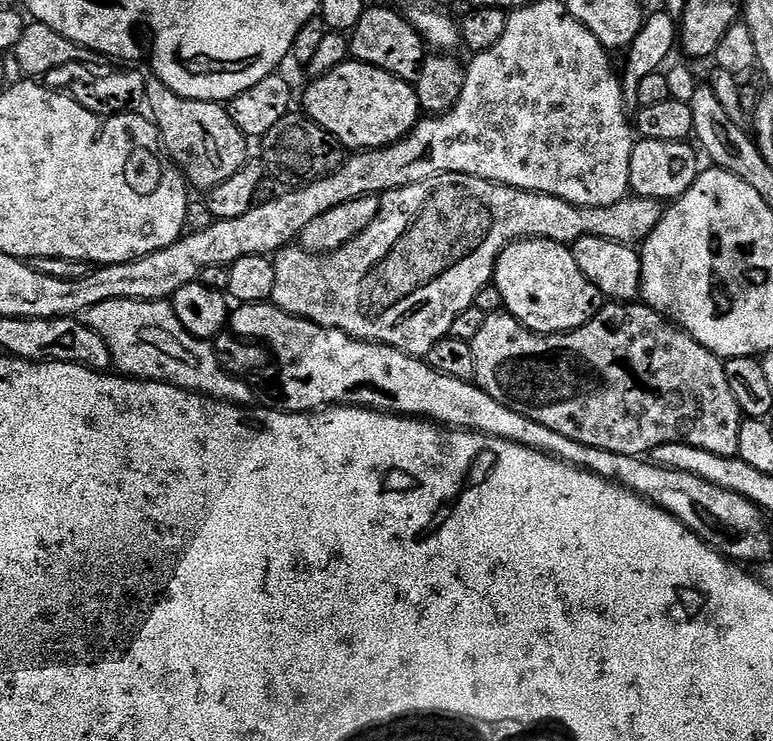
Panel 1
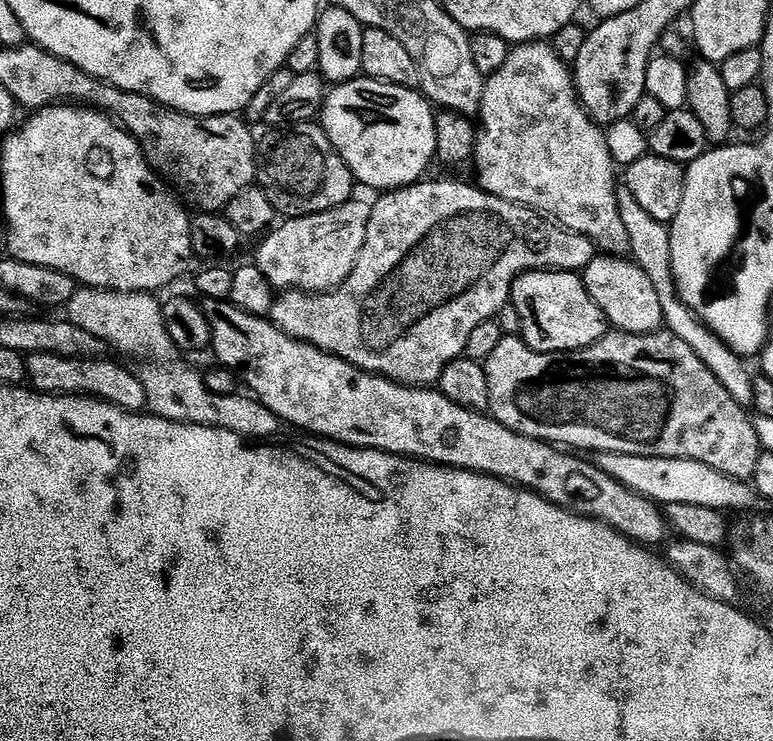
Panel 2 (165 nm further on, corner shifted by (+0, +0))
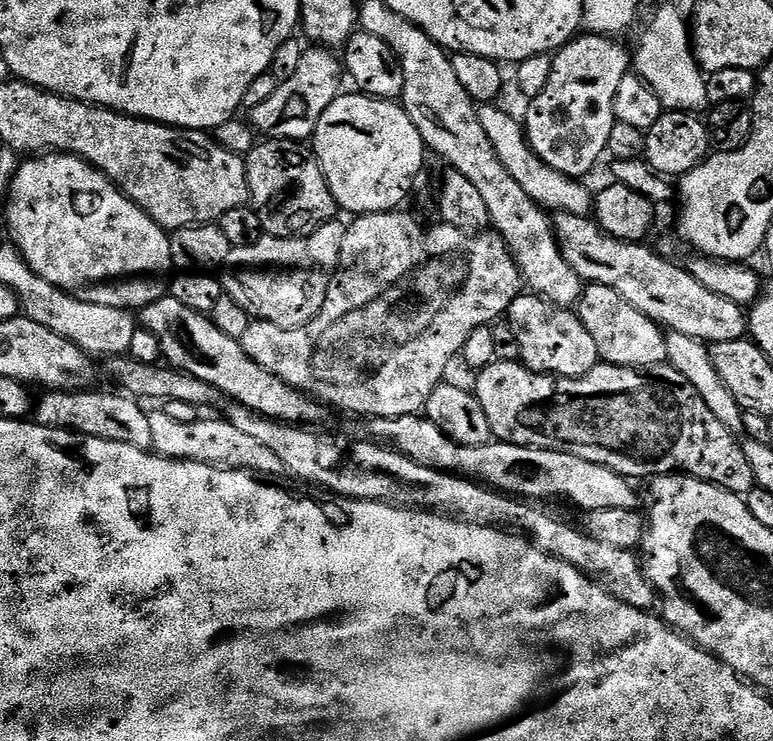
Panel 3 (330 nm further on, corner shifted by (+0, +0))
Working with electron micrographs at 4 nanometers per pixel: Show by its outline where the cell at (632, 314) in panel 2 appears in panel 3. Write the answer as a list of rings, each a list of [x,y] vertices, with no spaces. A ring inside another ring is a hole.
[[[602,284],[585,285],[578,310],[605,363],[624,367],[648,367],[661,364],[667,359],[667,337],[659,323],[636,310],[614,289]]]

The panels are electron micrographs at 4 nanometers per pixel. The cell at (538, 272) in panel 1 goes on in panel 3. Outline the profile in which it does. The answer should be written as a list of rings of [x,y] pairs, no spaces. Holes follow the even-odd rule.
[[[513,295],[506,311],[506,321],[517,339],[522,363],[533,372],[550,376],[581,376],[589,372],[601,357],[581,317],[567,307],[545,300],[543,296],[527,295]]]

